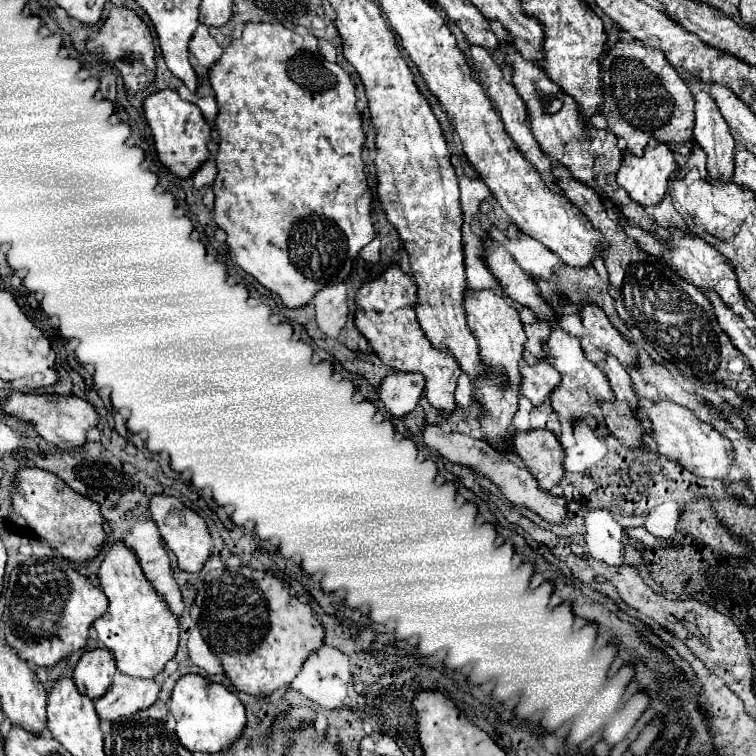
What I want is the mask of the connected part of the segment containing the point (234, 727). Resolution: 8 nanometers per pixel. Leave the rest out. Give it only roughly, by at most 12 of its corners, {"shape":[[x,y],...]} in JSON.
{"shape":[[182,675],[170,713],[188,751],[218,753],[240,737],[236,693]]}

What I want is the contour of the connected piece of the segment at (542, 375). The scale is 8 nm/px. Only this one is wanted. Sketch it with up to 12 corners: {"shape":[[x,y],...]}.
{"shape":[[546,359],[520,363],[520,391],[540,405],[560,383]]}

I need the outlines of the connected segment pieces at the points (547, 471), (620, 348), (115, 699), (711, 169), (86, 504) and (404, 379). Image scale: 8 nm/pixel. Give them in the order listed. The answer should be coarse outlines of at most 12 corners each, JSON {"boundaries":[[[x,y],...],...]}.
{"boundaries":[[[516,431],[512,451],[550,491],[560,483],[564,449],[552,431]],[[594,303],[578,305],[584,355],[598,367],[614,355],[624,367],[636,351]],[[116,673],[94,701],[102,719],[116,721],[154,705],[154,679]],[[704,83],[696,99],[694,139],[708,155],[708,175],[730,181],[734,139]],[[20,467],[14,511],[62,557],[100,553],[98,503]],[[392,373],[380,401],[394,417],[408,415],[422,397],[424,375]]]}

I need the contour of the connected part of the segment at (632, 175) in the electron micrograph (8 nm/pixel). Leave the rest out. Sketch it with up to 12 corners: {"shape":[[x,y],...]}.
{"shape":[[652,139],[624,151],[616,181],[636,203],[656,205],[678,165]]}

